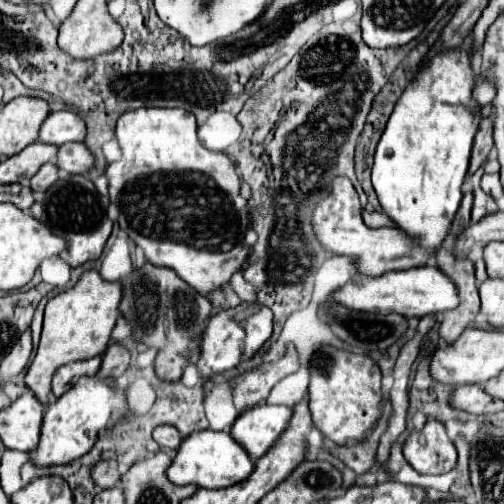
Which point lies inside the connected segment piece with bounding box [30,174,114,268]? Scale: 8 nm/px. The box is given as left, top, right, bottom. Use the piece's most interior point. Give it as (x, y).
(73, 209)

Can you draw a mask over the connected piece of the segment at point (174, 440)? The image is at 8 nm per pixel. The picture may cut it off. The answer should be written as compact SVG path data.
M168 424L158 426L158 428L154 430L154 440L156 440L160 446L172 448L172 450L178 450L180 444L182 444L180 432L178 432L174 426L168 426Z

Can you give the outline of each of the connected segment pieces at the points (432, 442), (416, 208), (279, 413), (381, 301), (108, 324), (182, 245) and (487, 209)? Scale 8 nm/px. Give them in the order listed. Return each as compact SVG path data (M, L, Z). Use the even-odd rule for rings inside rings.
M428 420L422 430L414 430L404 442L404 458L420 474L444 474L456 464L456 448L438 420Z
M452 48L432 58L398 100L374 154L372 186L378 194L378 202L396 228L422 250L438 250L442 246L462 200L462 182L468 170L470 148L480 124L480 108L472 100L474 84L476 74L468 48Z
M258 404L236 418L230 434L238 438L238 442L254 460L258 460L274 446L280 434L288 428L290 418L290 406Z
M418 266L410 270L400 270L392 274L382 274L378 278L370 276L354 276L344 288L336 290L334 300L352 308L352 310L364 310L364 312L378 312L378 314L402 314L406 318L422 318L428 314L442 316L448 310L454 310L458 306L458 290L456 284L436 266Z
M94 268L86 270L72 288L48 300L44 310L44 326L42 326L38 352L26 372L28 388L34 394L38 394L38 398L44 404L48 402L52 374L58 366L74 362L74 360L94 358L106 352L112 328L120 314L118 310L120 300L122 300L122 284L104 280Z
M138 108L138 110L130 110L130 112L126 112L118 118L116 140L122 148L122 158L118 162L112 162L112 164L106 166L106 178L108 178L108 184L110 184L108 186L110 202L120 210L120 216L118 216L120 228L130 236L130 240L138 248L142 248L142 252L144 252L144 256L150 264L174 270L194 290L208 294L208 292L224 286L230 280L230 276L246 264L246 258L248 258L248 250L242 248L244 230L248 228L248 214L244 212L244 216L242 216L242 206L246 206L246 200L240 196L240 176L236 172L236 166L230 162L230 158L226 154L210 152L198 142L198 138L196 138L196 118L194 118L194 114L190 114L182 108Z
M478 170L472 178L470 178L470 184L472 184L472 192L474 192L474 206L472 206L472 220L480 220L482 216L486 214L492 214L498 210L496 202L492 196L488 196L482 188L480 188L480 178L482 178L482 170Z

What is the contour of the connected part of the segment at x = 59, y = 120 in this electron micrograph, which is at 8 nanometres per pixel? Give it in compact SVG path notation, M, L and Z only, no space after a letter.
M62 110L62 112L50 112L48 118L42 122L38 142L60 146L66 142L82 142L84 136L86 136L84 120L72 110Z

